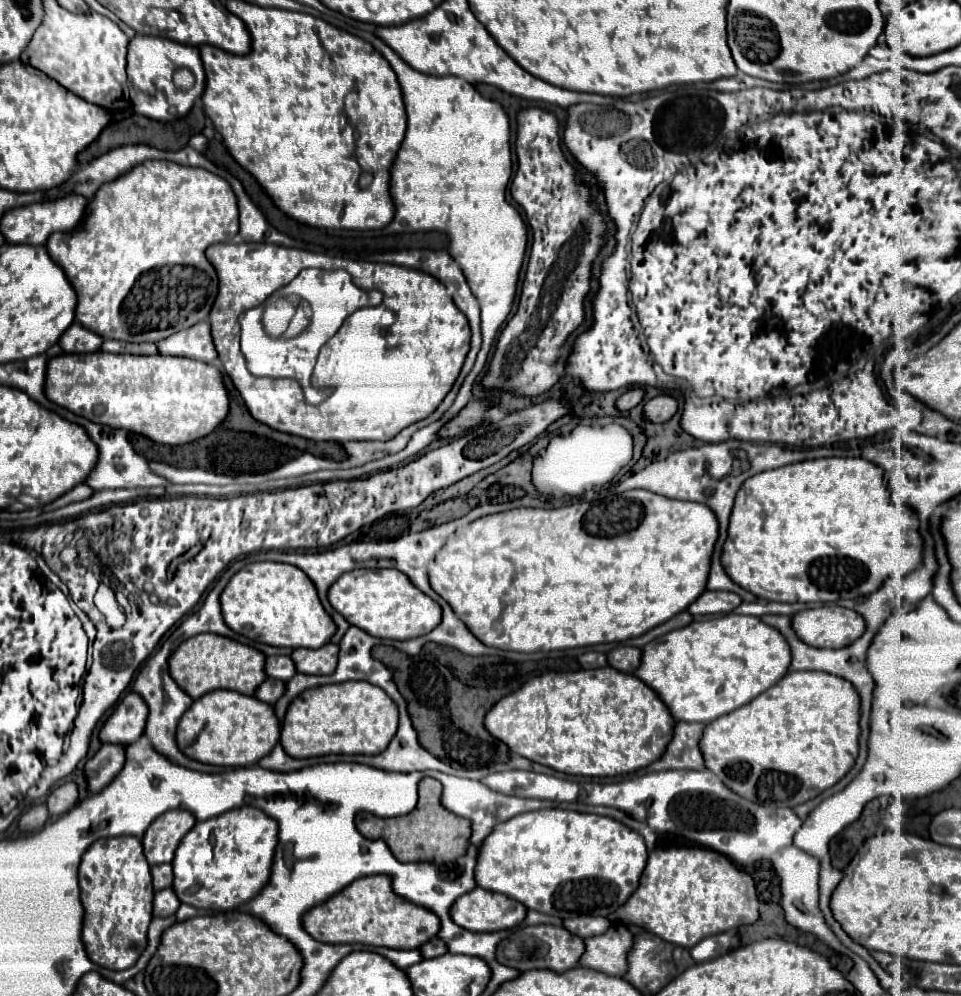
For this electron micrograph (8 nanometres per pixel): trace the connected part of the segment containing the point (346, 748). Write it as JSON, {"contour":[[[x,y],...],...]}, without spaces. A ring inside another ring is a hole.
{"contour":[[[346,681],[338,685],[322,685],[314,689],[306,689],[300,693],[288,707],[286,717],[282,721],[282,735],[280,745],[284,751],[288,751],[296,759],[304,757],[320,757],[330,753],[342,753],[342,755],[378,755],[388,747],[392,737],[396,735],[398,727],[398,707],[396,703],[386,695],[384,689],[368,683],[368,681]]]}

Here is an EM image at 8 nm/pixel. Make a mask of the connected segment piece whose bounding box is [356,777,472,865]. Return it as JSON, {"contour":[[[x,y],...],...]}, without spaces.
{"contour":[[[424,777],[420,781],[418,793],[420,799],[416,809],[404,817],[382,819],[372,813],[358,813],[356,815],[358,831],[368,839],[384,839],[390,851],[394,853],[394,857],[402,863],[436,861],[438,865],[442,865],[452,859],[458,859],[460,855],[466,855],[470,845],[468,841],[472,835],[472,825],[466,817],[460,817],[442,805],[442,783],[438,779]]]}

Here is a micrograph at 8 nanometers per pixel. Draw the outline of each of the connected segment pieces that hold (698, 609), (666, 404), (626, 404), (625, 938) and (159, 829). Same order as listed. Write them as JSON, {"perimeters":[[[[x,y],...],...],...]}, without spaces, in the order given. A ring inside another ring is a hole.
{"perimeters":[[[[704,591],[688,611],[692,615],[718,615],[718,613],[732,613],[742,603],[740,595],[730,591]]],[[[658,395],[644,407],[644,419],[650,423],[664,423],[678,411],[678,401],[670,395]]],[[[630,389],[630,391],[626,391],[626,393],[616,401],[616,409],[618,409],[618,411],[628,411],[628,409],[636,407],[636,405],[642,401],[642,395],[644,395],[642,389]]],[[[612,923],[606,933],[588,937],[580,965],[602,971],[606,975],[624,977],[628,971],[628,953],[634,947],[634,935],[624,923]]],[[[176,809],[160,815],[146,831],[142,843],[144,843],[144,855],[148,863],[172,863],[174,851],[178,849],[184,835],[196,825],[196,817],[190,811]]]]}

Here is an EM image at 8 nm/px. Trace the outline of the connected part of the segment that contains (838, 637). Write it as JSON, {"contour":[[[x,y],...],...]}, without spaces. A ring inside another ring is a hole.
{"contour":[[[818,607],[800,611],[792,617],[796,635],[812,647],[848,647],[866,631],[866,621],[860,613],[844,607]]]}

